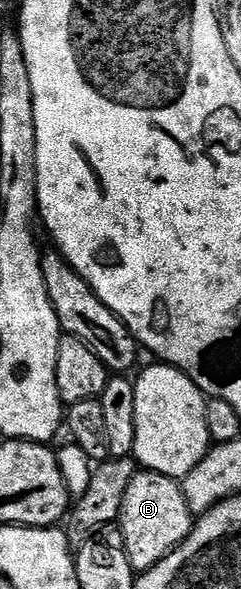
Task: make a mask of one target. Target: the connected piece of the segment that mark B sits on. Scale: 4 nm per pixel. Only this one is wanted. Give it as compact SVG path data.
M146 470L136 471L125 490L119 511L118 527L123 533L123 548L136 573L147 572L168 556L191 532L193 514L185 502L180 481Z

